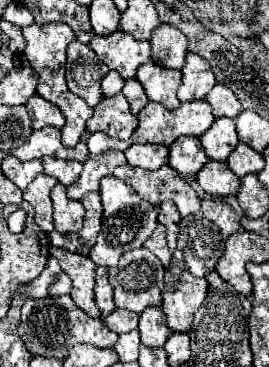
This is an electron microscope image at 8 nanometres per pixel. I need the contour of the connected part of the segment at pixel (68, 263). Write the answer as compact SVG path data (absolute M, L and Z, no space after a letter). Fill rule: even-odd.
M53 248L51 256L59 260L63 272L73 280L73 290L71 290L71 298L73 302L89 316L101 316L99 308L95 304L95 264L81 254L71 254L67 250L61 248Z

